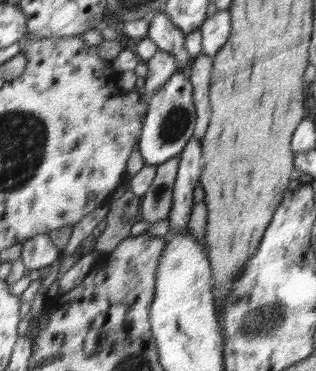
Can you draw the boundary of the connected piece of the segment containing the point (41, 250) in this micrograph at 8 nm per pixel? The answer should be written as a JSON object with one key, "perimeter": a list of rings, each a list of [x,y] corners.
{"perimeter":[[[49,234],[36,235],[34,239],[29,239],[24,245],[23,261],[25,267],[30,270],[40,271],[43,267],[56,263],[61,257],[58,246]]]}

